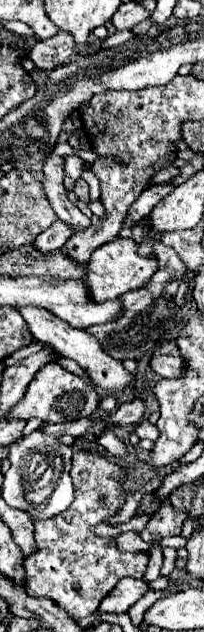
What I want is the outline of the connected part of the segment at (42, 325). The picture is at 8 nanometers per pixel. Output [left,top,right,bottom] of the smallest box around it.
[18,306,132,392]

